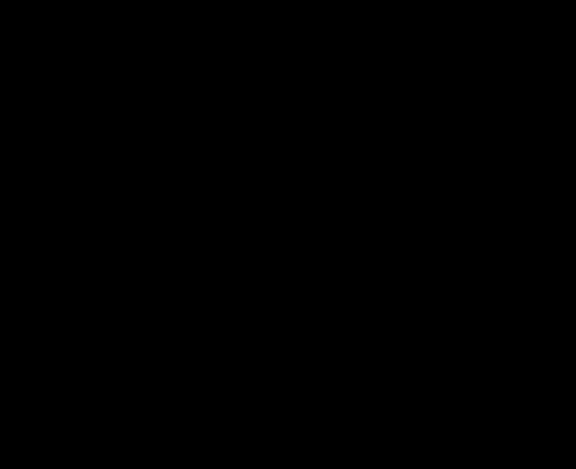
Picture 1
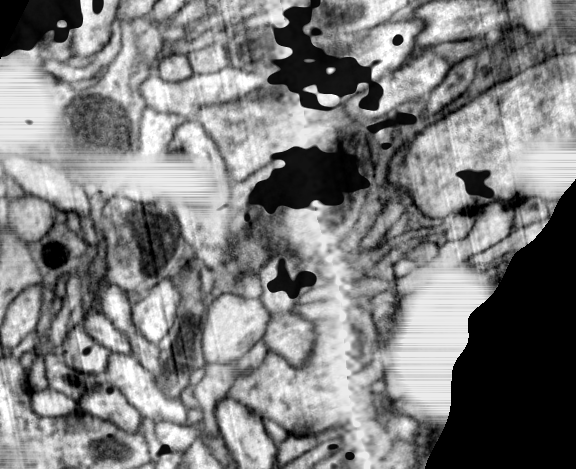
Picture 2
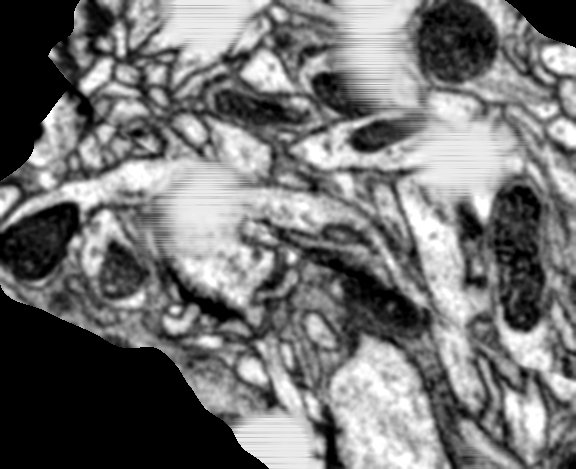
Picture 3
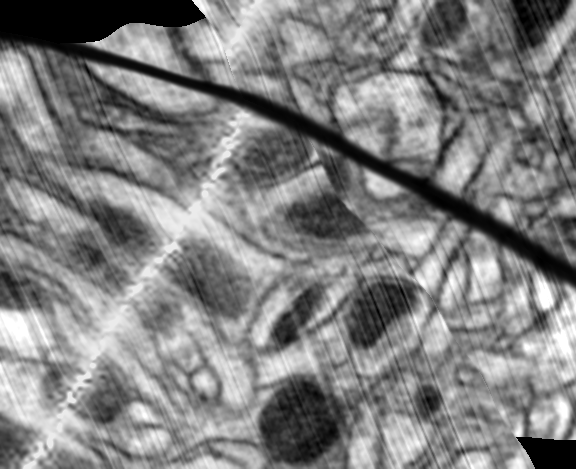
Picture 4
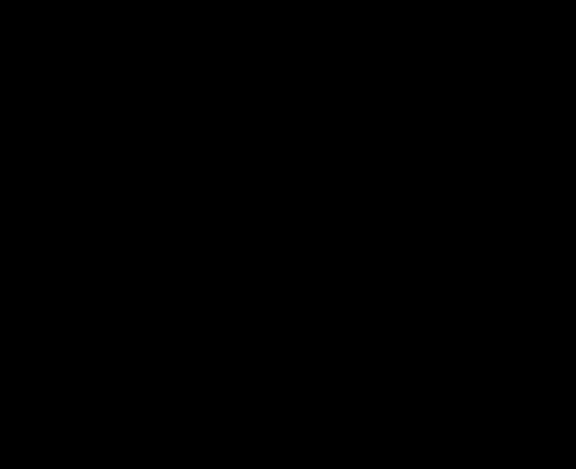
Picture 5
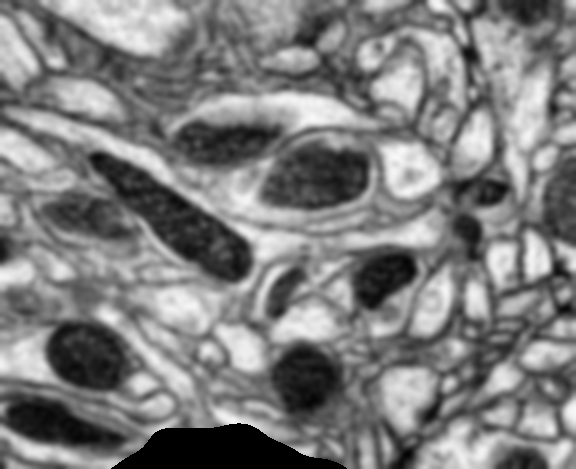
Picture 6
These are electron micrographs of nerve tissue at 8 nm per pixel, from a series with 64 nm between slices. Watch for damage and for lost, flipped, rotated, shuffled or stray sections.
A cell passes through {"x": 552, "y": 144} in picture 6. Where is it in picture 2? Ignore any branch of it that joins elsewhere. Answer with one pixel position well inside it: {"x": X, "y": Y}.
{"x": 174, "y": 437}

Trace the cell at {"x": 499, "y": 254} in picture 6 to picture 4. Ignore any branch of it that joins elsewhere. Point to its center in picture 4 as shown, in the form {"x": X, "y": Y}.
{"x": 486, "y": 276}

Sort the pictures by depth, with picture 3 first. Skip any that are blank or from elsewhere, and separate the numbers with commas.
3, 2, 4, 6

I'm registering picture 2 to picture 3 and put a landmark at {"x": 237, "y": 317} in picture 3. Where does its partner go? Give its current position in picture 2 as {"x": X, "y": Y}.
{"x": 375, "y": 322}

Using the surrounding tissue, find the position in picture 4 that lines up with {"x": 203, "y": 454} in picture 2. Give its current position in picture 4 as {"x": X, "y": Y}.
{"x": 503, "y": 178}

